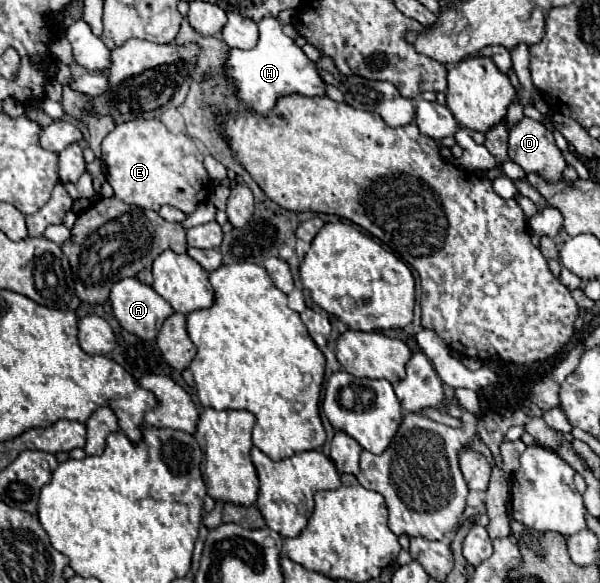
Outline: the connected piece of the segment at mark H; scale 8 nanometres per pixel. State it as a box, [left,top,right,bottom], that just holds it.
[227,17,325,115]

